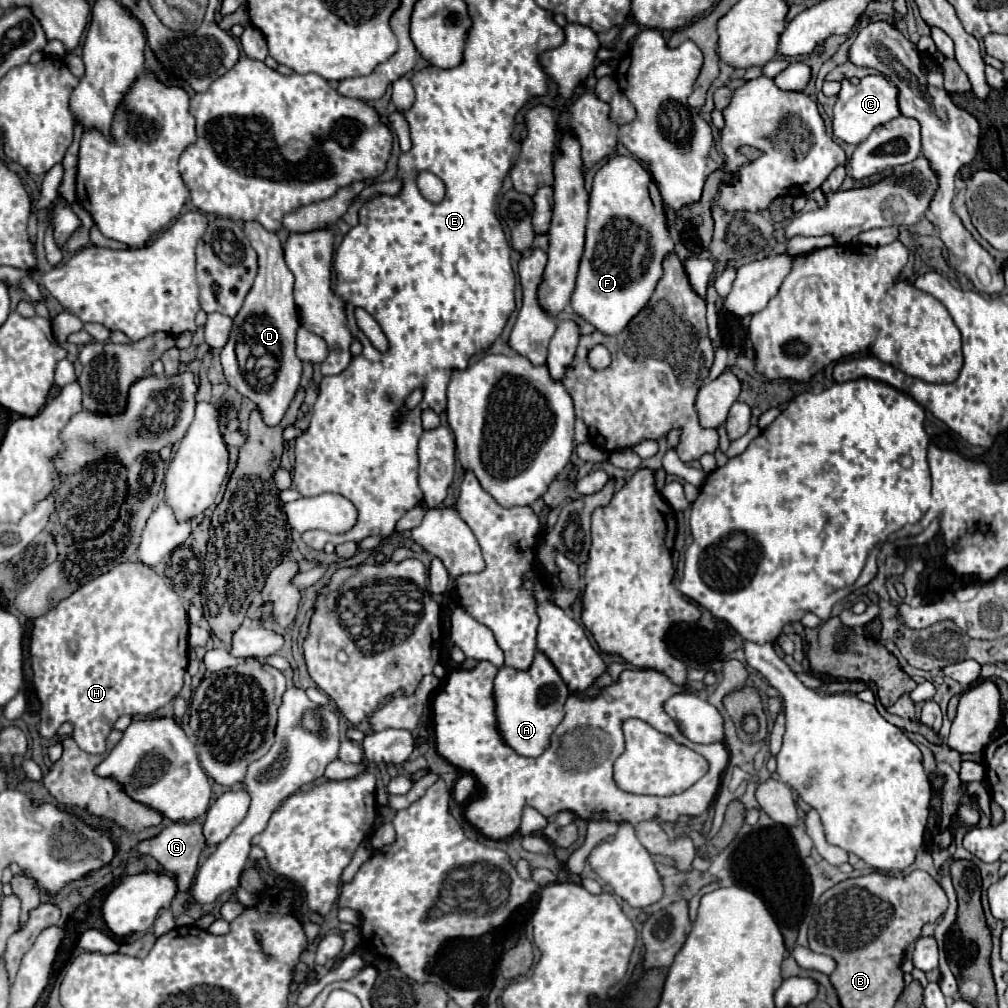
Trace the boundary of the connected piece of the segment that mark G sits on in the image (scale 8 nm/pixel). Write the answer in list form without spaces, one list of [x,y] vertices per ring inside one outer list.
[[[193,821],[193,823],[173,823],[173,825],[165,827],[159,835],[139,841],[133,851],[141,853],[141,855],[155,857],[161,867],[176,874],[179,893],[187,893],[191,883],[193,883],[193,877],[197,871],[197,859],[199,859],[203,849],[205,849],[205,839],[203,839],[201,825],[197,821]]]

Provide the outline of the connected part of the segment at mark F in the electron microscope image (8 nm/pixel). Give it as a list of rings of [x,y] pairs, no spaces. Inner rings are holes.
[[[631,155],[611,157],[595,173],[589,193],[587,241],[571,297],[573,311],[601,333],[619,333],[647,305],[663,273],[663,253],[669,251],[673,251],[673,239],[653,177]]]

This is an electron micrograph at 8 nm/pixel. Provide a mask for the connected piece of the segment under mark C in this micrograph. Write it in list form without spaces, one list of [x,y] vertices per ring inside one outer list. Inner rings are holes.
[[[881,73],[867,75],[861,79],[857,87],[849,85],[848,79],[841,81],[841,93],[837,95],[837,103],[833,107],[833,133],[843,139],[845,143],[859,145],[869,137],[869,133],[895,117],[901,115],[899,111],[899,89]]]

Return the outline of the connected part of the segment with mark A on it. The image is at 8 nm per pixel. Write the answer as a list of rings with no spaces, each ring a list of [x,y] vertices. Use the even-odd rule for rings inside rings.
[[[537,651],[529,669],[513,669],[501,667],[495,677],[495,705],[499,717],[499,729],[505,741],[525,757],[537,757],[549,745],[549,737],[555,731],[555,725],[563,719],[565,699],[569,695],[569,687],[563,677],[551,665],[543,651]]]

